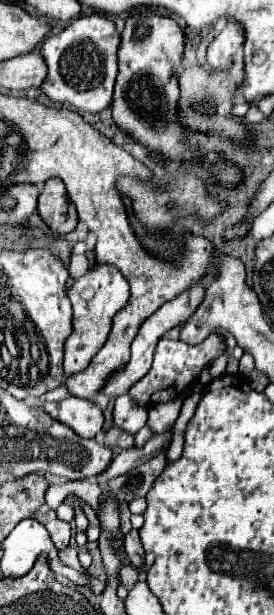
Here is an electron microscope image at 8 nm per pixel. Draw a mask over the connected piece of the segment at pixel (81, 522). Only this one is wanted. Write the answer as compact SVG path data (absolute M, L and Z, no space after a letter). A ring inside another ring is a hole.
M79 498L75 500L75 506L73 506L75 516L74 520L76 523L76 527L78 531L86 531L89 522L84 514L83 508L82 508L82 502Z

